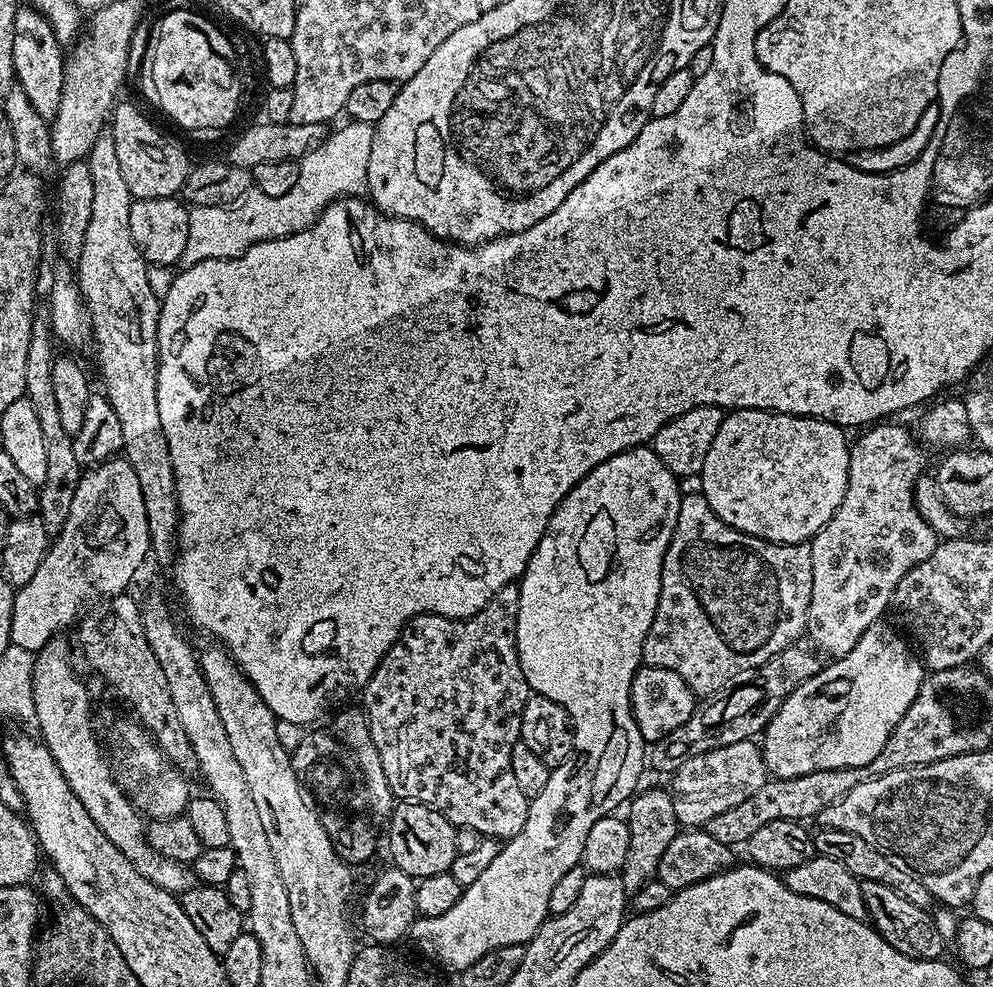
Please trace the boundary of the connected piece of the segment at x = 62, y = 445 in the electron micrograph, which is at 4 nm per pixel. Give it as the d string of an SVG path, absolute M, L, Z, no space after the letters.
M48 306L36 309L34 326L30 336L30 354L26 358L26 386L24 396L38 410L38 422L42 426L42 438L46 438L46 482L39 485L40 507L38 514L46 526L49 537L60 535L66 518L70 518L70 502L74 502L74 493L78 491L78 482L82 475L82 466L78 458L74 458L74 442L72 436L66 434L62 426L62 417L58 410L58 397L54 394L54 378L52 363L57 353L52 352L54 333L52 331L52 310Z

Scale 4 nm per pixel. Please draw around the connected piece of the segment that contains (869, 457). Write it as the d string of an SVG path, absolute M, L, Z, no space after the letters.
M880 422L865 431L869 432L861 438L860 449L855 449L854 452L849 492L844 496L839 510L832 516L832 521L816 533L812 544L815 567L819 575L820 572L824 575L821 580L819 577L812 611L816 640L832 658L847 654L870 626L885 619L884 611L891 606L895 596L897 599L898 589L908 573L926 558L930 558L938 543L936 532L932 529L934 527L917 508L914 495L916 481L925 471L925 449L918 443L917 437L913 433L912 437L902 425L888 423L892 422Z

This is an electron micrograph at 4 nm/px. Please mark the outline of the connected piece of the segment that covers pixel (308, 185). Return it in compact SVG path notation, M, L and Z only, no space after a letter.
M347 122L337 132L329 131L318 147L311 148L299 161L298 186L290 194L271 196L252 190L235 206L202 206L188 208L190 234L186 250L178 264L181 269L203 260L225 260L242 255L250 246L263 240L298 234L316 223L328 207L341 198L352 198L368 183L370 150L374 142L374 128L370 124Z

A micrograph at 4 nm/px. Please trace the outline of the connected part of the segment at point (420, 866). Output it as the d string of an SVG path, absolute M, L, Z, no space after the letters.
M400 802L393 807L388 822L388 852L403 875L409 878L431 878L434 874L449 871L457 856L457 827L442 813L425 804Z

